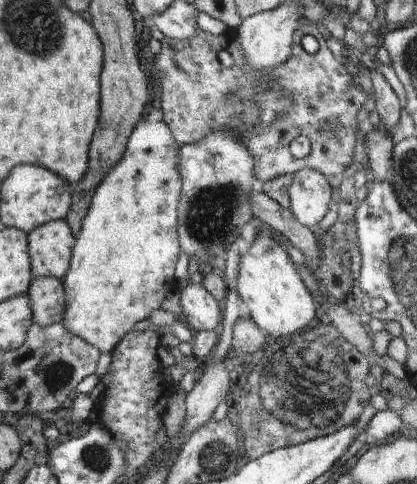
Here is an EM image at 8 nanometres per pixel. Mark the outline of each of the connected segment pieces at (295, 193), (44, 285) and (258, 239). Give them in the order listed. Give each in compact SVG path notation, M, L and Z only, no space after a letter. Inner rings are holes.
M302 168L293 175L289 199L295 219L311 229L332 207L332 186L318 170Z
M54 277L31 279L27 293L34 323L45 327L64 319L66 292L64 292L63 280Z
M264 233L256 234L248 250L240 254L235 291L255 324L276 339L301 332L319 314L319 307L286 248Z

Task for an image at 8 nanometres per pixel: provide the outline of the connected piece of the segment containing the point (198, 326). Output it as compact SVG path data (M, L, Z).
M202 283L181 287L183 321L193 331L218 330L223 320L219 302Z

